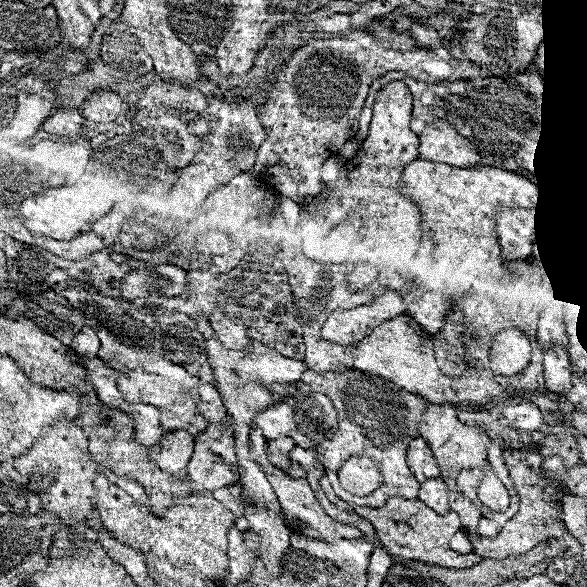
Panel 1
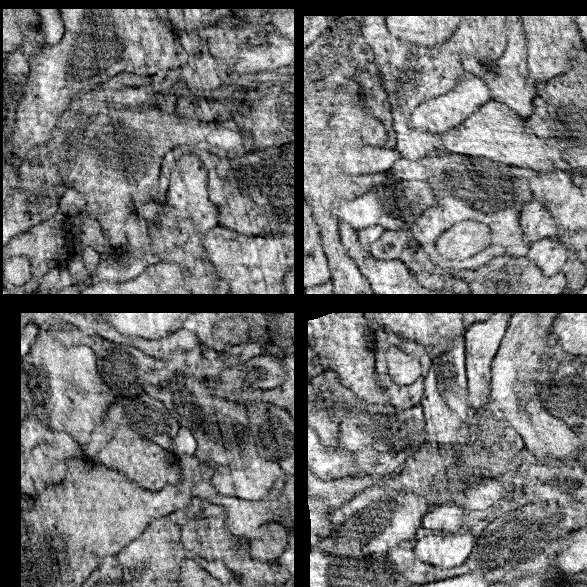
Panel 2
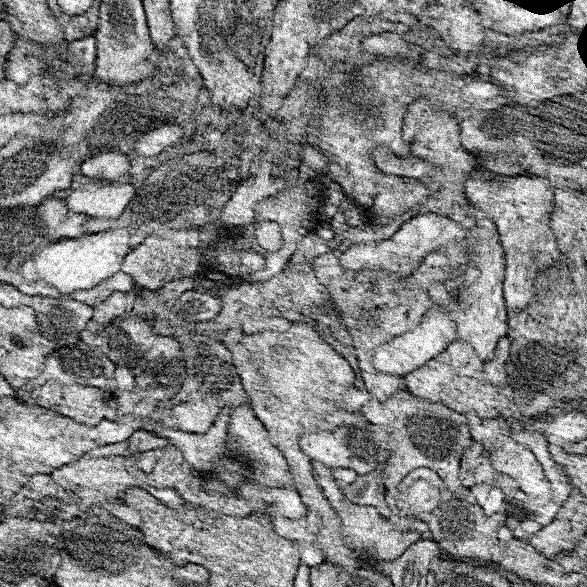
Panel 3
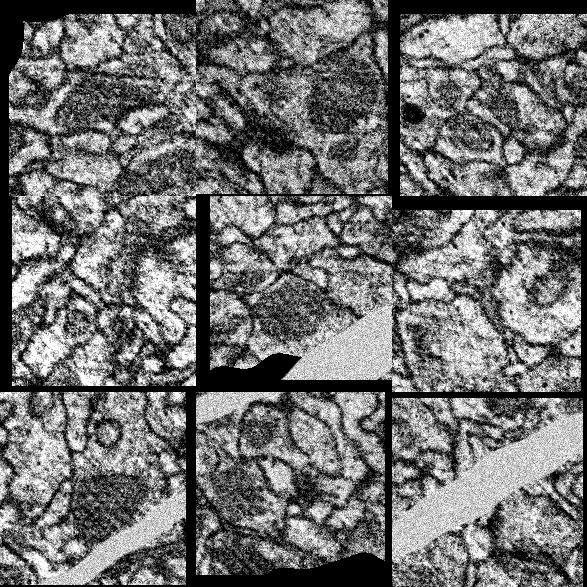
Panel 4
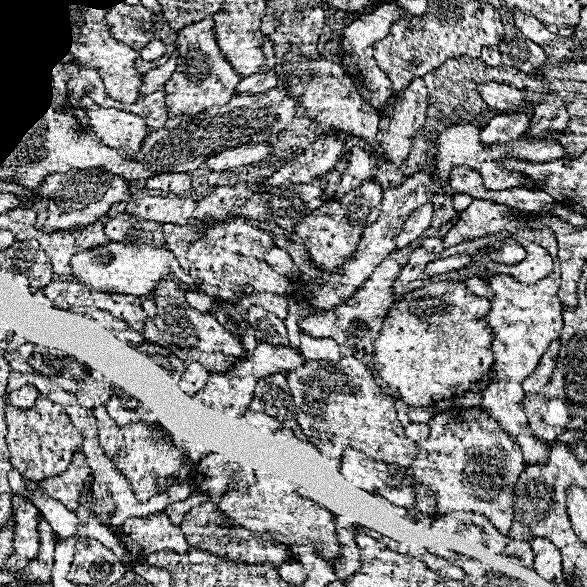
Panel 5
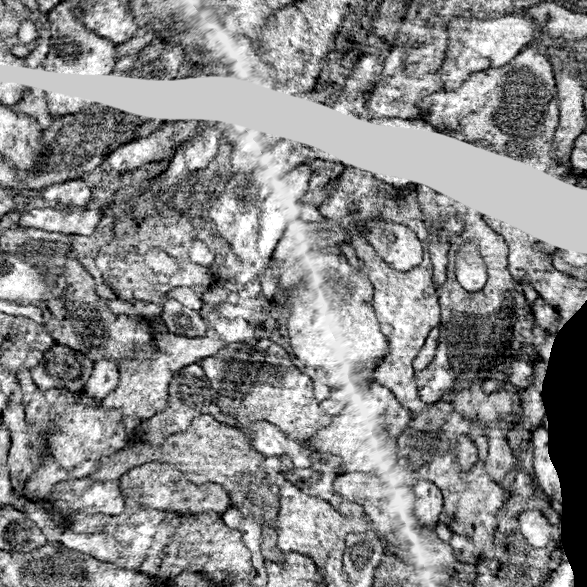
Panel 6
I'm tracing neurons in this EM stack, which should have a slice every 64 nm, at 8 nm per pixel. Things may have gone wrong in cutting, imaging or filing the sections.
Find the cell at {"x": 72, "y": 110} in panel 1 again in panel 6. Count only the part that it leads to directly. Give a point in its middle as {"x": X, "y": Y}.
{"x": 75, "y": 193}

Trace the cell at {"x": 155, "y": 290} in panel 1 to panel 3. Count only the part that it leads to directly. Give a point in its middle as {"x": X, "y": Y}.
{"x": 193, "y": 306}

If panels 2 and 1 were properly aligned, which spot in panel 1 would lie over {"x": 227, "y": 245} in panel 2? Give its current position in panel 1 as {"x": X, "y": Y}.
{"x": 428, "y": 178}

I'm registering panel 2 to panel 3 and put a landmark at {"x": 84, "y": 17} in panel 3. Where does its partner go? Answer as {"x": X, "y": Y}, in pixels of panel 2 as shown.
{"x": 413, "y": 386}

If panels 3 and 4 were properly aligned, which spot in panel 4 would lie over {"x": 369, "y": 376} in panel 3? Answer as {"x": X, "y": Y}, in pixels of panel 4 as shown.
{"x": 521, "y": 347}

